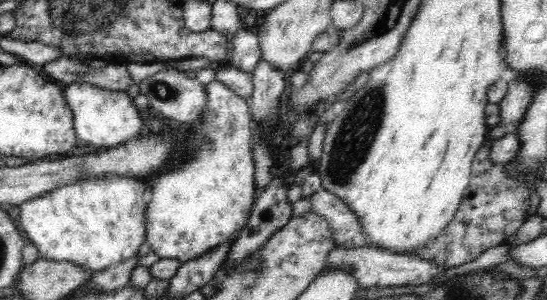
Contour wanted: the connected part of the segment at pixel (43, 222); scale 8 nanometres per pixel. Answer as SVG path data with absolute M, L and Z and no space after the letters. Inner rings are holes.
M91 176L75 180L64 186L20 203L19 224L25 230L29 242L39 250L40 258L55 262L69 261L77 266L85 266L91 273L101 271L129 259L138 253L139 246L146 239L146 209L148 187L146 181L133 176Z

